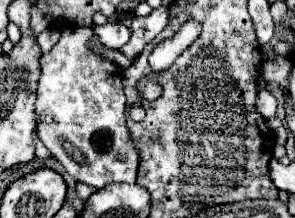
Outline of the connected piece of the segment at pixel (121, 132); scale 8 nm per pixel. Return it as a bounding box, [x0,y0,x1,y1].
[37,26,139,188]

